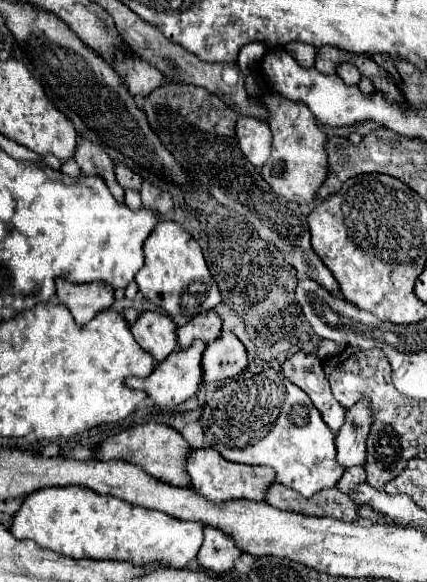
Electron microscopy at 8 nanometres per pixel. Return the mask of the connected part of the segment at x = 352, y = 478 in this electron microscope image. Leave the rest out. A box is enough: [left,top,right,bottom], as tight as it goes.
[338,466,366,494]

